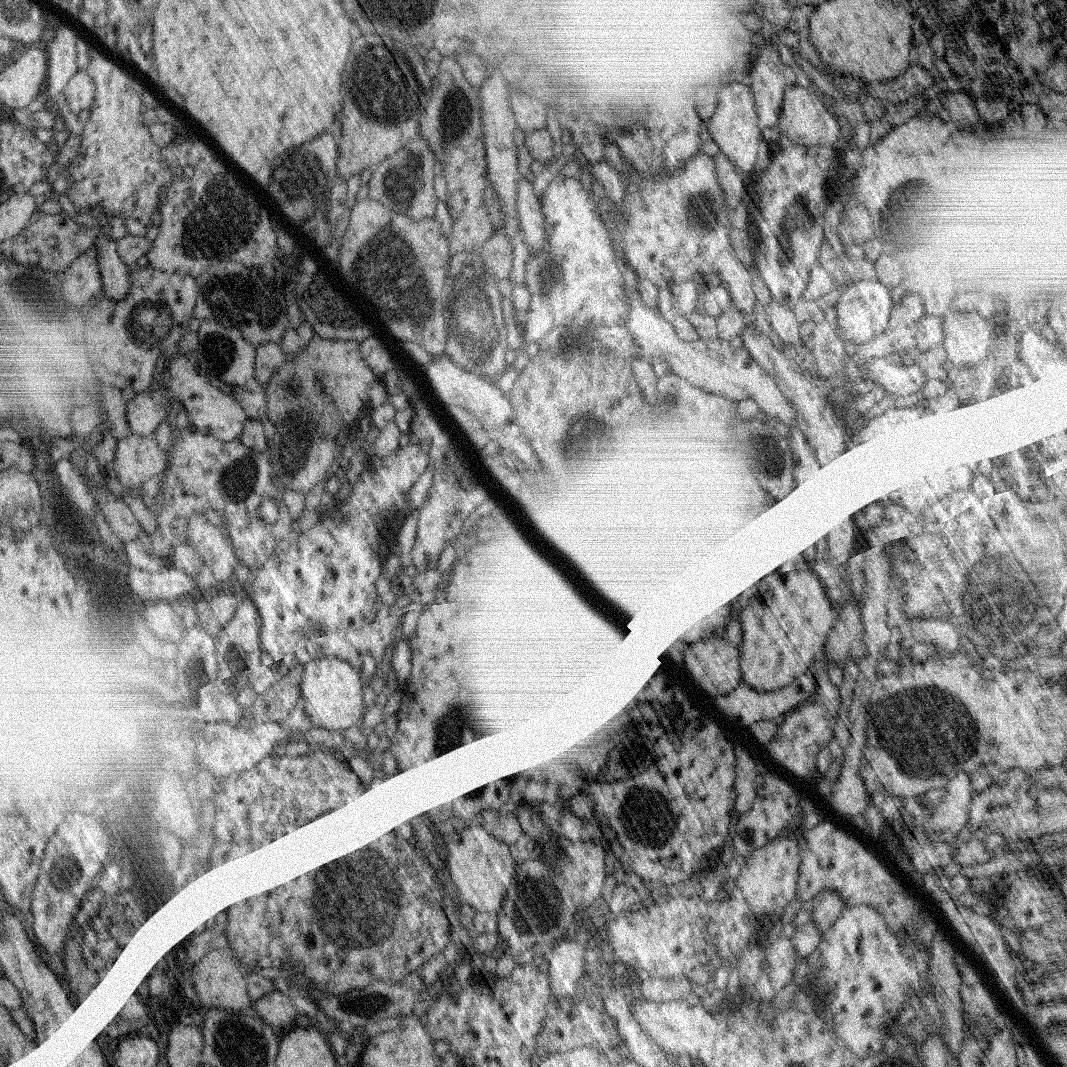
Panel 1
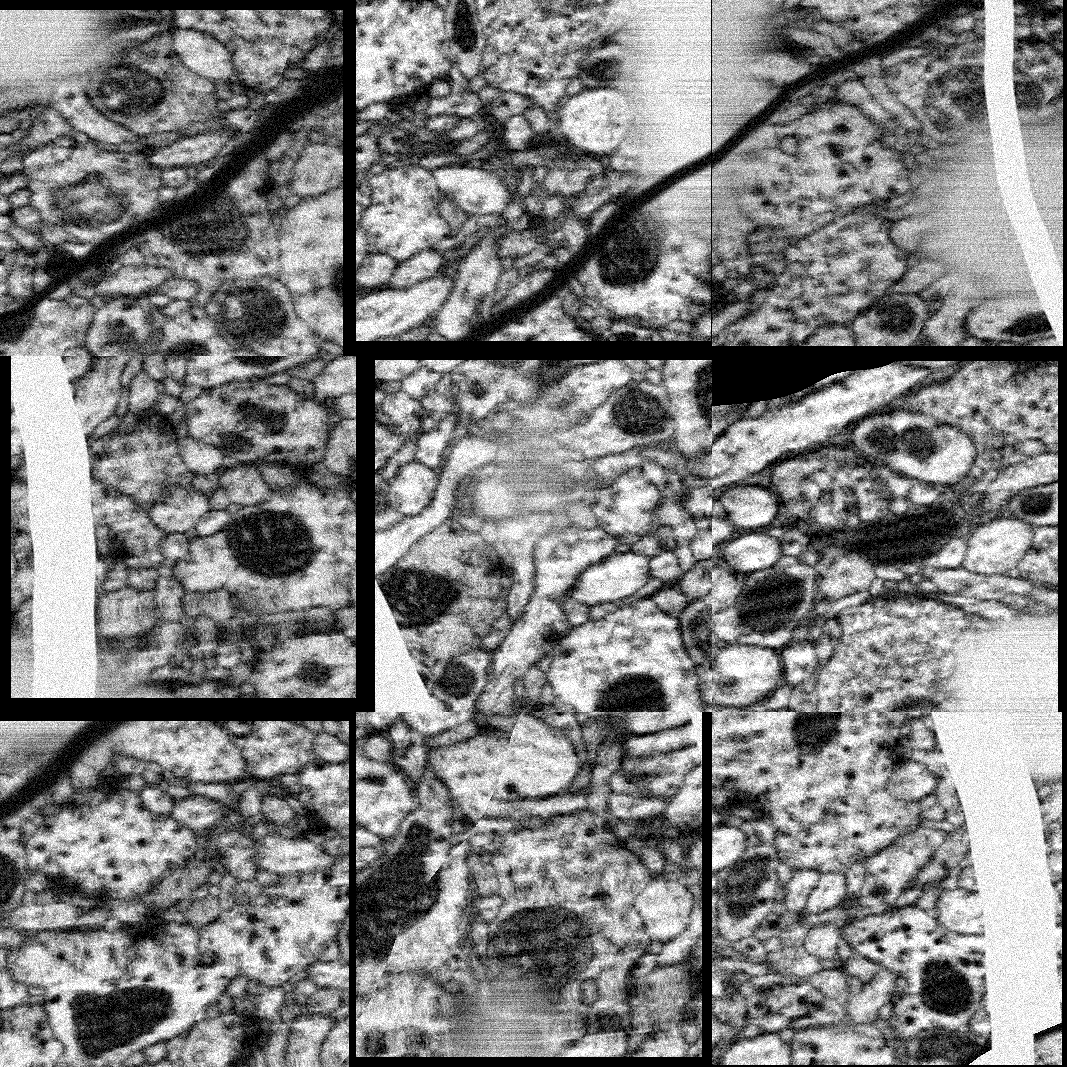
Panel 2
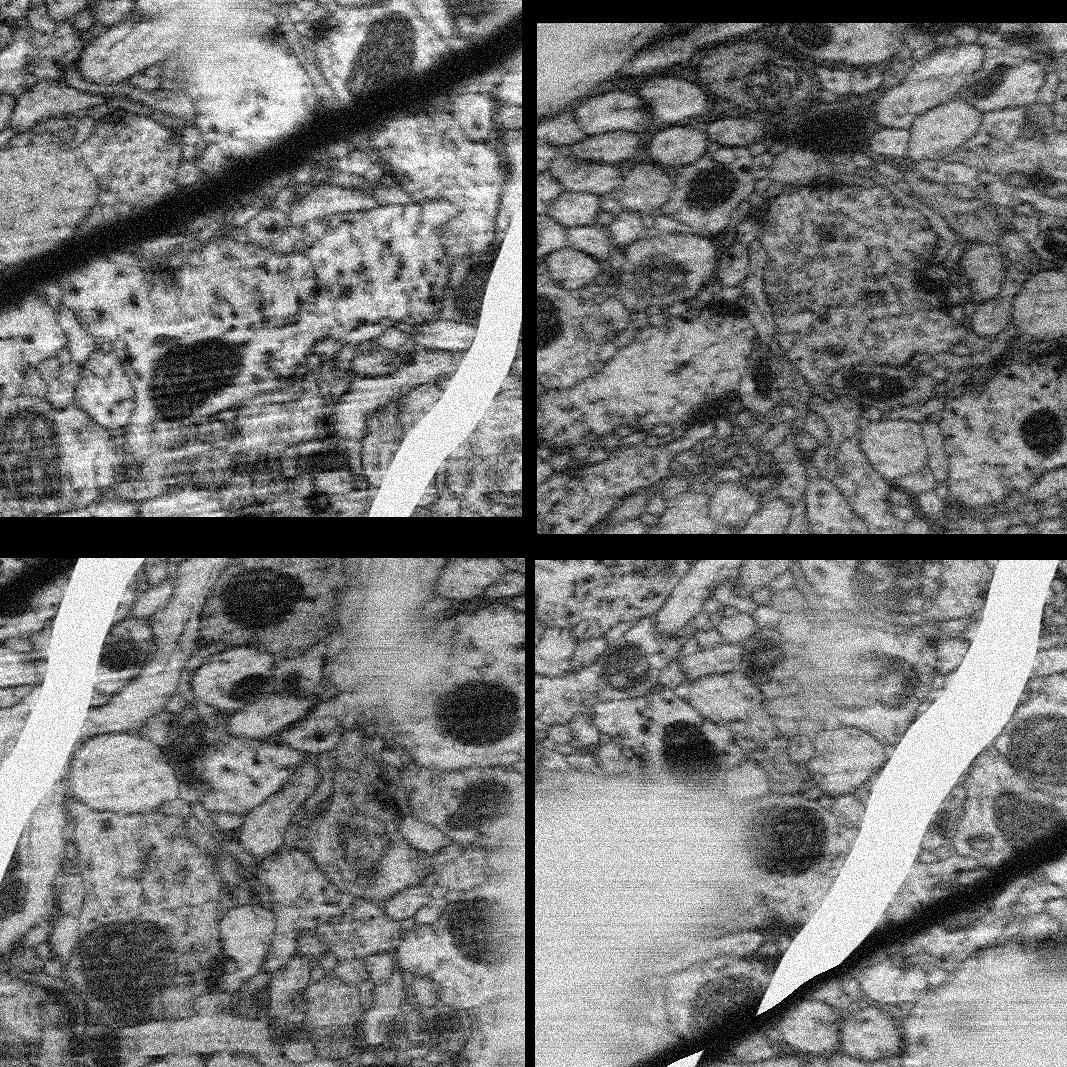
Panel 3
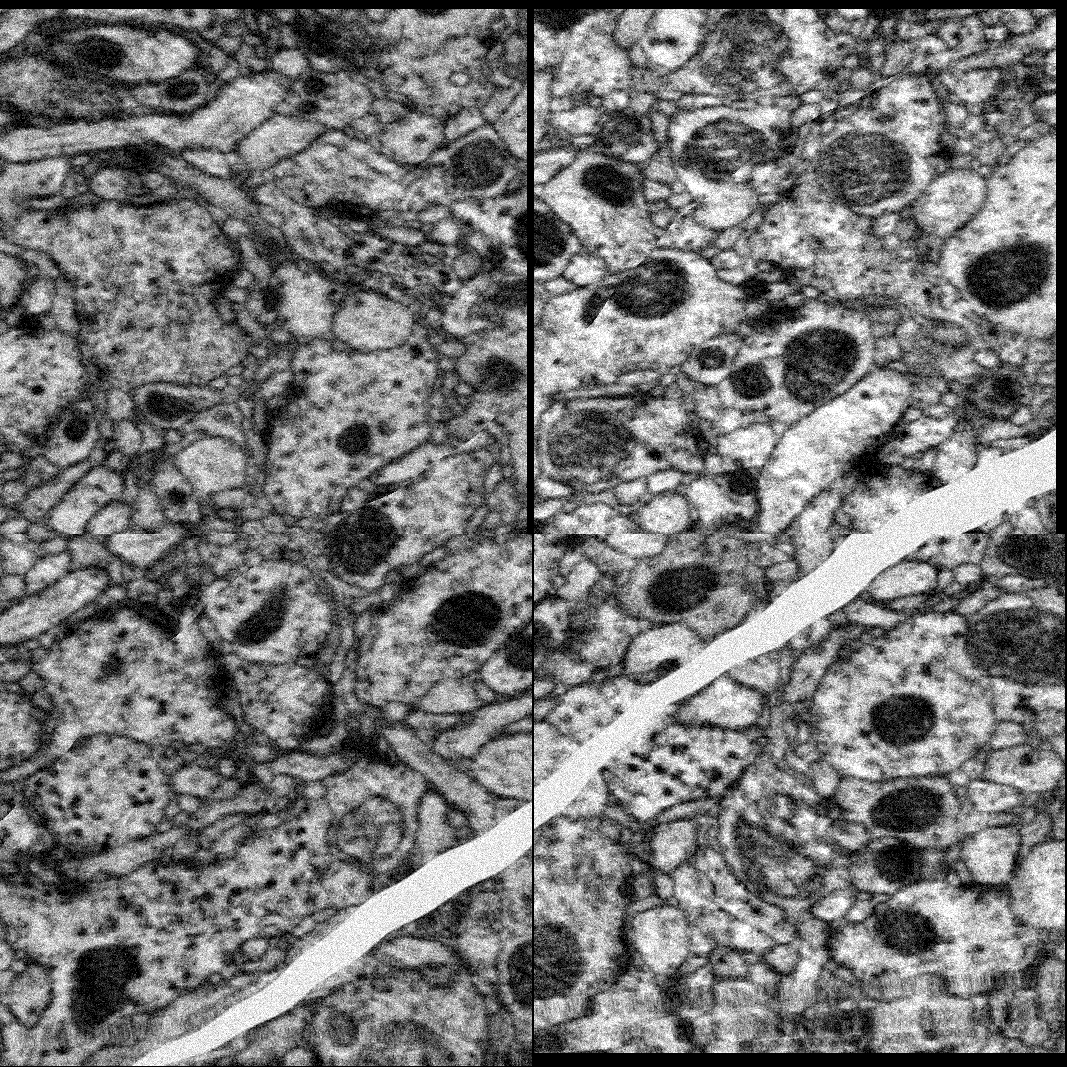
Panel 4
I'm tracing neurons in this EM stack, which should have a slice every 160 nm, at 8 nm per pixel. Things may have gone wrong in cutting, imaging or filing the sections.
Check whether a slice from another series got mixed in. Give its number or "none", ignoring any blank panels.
none

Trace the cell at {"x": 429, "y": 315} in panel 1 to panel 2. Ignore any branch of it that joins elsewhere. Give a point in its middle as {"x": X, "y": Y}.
{"x": 561, "y": 405}

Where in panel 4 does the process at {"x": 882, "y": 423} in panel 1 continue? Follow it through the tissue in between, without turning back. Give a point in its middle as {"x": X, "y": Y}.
{"x": 661, "y": 937}

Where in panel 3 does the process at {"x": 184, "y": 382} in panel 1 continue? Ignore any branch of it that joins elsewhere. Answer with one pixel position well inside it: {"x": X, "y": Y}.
{"x": 749, "y": 782}

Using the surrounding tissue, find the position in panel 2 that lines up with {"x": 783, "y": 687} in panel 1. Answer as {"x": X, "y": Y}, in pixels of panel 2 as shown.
{"x": 422, "y": 771}

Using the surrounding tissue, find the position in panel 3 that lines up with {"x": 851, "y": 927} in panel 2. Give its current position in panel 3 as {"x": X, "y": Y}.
{"x": 600, "y": 701}

